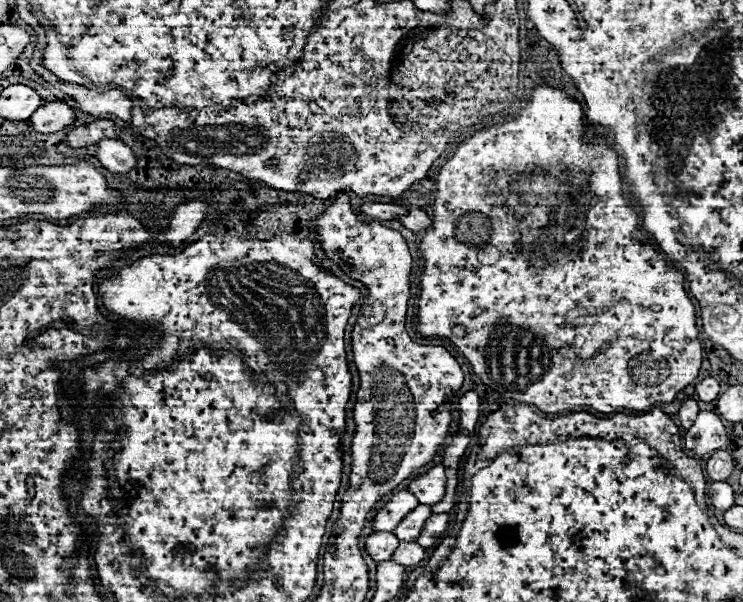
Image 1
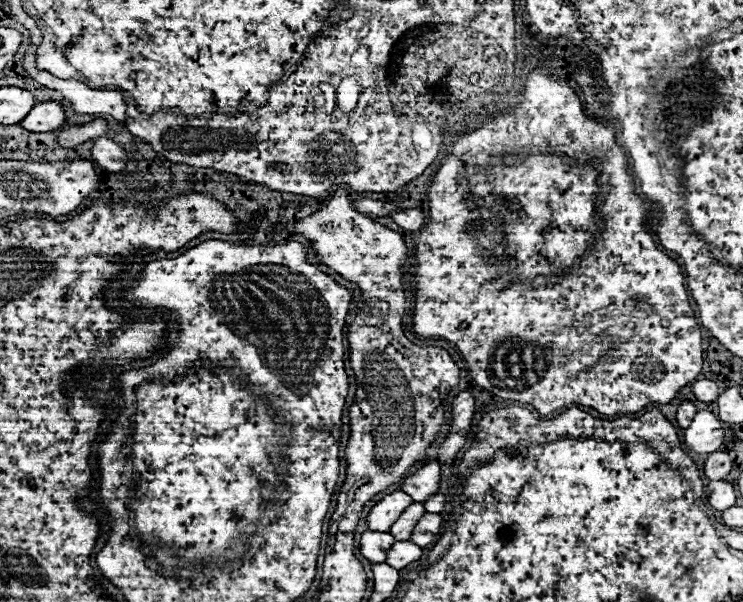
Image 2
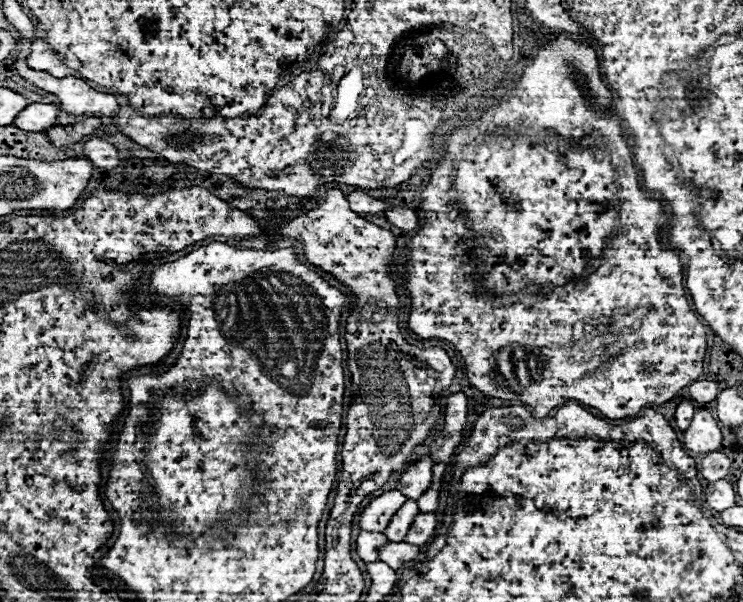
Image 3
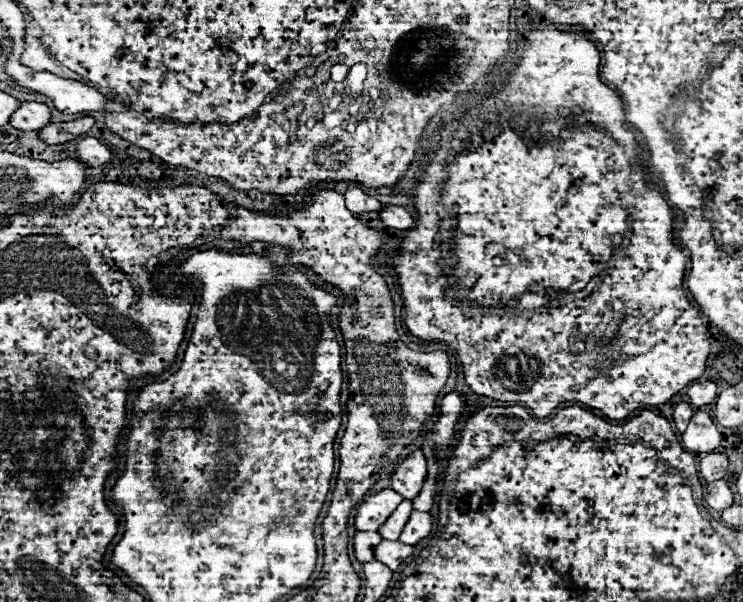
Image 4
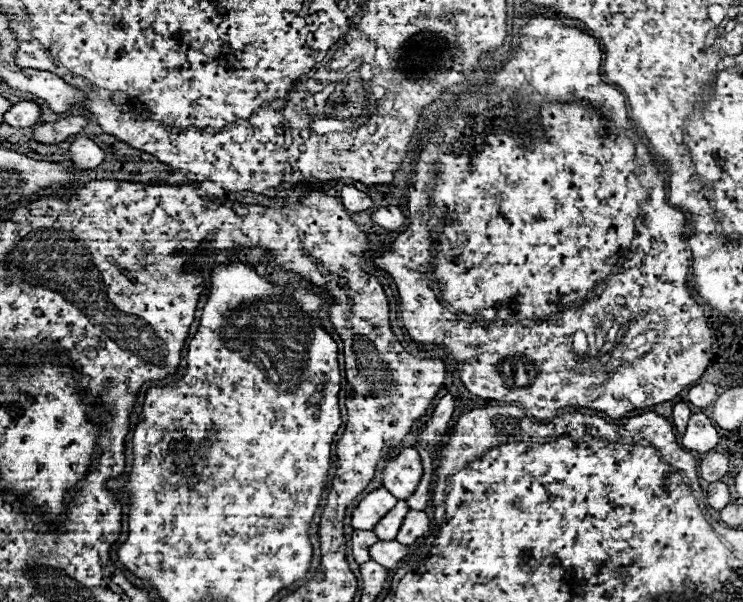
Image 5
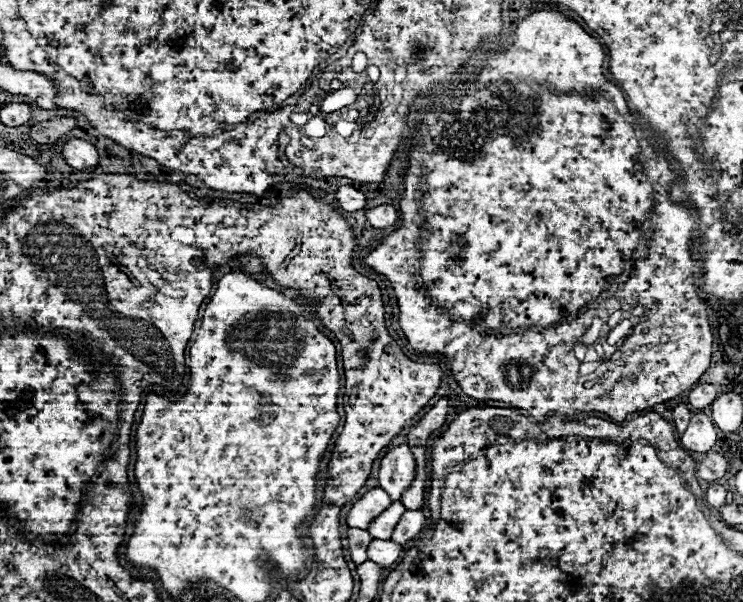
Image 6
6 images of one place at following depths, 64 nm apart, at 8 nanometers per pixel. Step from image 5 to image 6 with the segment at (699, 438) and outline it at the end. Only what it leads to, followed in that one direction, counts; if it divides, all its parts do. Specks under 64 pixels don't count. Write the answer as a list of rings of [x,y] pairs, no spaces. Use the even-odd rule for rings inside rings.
[[[694,414],[690,418],[690,424],[686,428],[686,432],[682,434],[680,442],[686,450],[692,452],[708,452],[718,440],[716,434],[716,426],[712,424],[712,420],[706,414]]]

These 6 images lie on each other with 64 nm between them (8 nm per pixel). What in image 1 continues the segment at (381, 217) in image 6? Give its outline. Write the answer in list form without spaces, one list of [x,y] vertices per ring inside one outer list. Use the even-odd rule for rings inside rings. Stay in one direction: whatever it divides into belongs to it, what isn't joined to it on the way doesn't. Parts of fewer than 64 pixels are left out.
[[[410,210],[406,216],[402,216],[402,218],[398,218],[398,220],[402,222],[404,228],[410,228],[412,232],[426,230],[426,228],[432,224],[430,216],[428,216],[424,210]]]

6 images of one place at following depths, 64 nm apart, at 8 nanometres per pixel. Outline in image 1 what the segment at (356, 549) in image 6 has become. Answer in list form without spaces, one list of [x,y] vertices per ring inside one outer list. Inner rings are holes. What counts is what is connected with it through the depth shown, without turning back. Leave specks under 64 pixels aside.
[[[372,532],[366,538],[366,552],[376,560],[376,562],[384,562],[390,560],[390,556],[394,554],[394,550],[398,548],[398,538],[390,532]]]

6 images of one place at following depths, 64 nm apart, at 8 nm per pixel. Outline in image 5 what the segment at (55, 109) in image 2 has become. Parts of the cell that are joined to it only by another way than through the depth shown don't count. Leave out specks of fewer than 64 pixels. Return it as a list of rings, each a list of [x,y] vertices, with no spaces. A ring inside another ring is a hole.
[[[18,102],[4,114],[4,122],[14,128],[34,128],[42,124],[42,106],[36,102]]]

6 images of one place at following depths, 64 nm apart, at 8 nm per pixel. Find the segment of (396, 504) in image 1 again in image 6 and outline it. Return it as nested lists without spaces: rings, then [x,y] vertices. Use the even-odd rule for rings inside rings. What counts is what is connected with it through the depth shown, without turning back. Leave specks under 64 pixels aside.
[[[372,488],[370,492],[366,492],[350,510],[348,514],[348,526],[350,528],[362,528],[366,530],[370,526],[370,522],[380,516],[388,506],[392,504],[390,496],[386,496],[386,492],[382,488]]]

